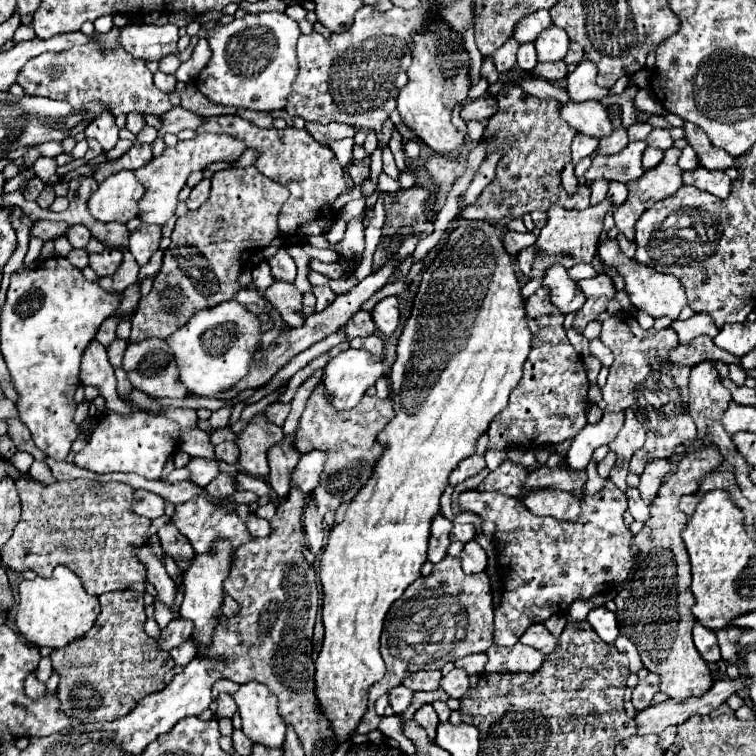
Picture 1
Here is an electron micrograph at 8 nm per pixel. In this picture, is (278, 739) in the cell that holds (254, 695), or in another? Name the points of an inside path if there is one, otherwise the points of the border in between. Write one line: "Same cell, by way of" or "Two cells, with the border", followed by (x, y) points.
Same cell, by way of (274, 737)

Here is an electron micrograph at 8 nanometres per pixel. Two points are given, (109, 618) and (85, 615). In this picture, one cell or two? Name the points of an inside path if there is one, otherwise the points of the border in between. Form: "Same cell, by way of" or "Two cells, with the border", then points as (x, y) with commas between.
Two cells, with the border (54, 649), (67, 648), (68, 645), (74, 644), (74, 641), (82, 640), (86, 637), (101, 613), (99, 596)

